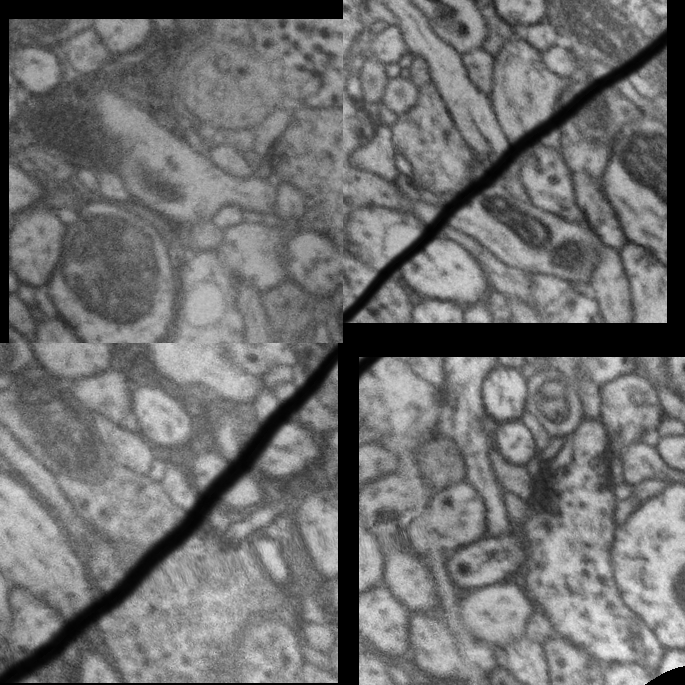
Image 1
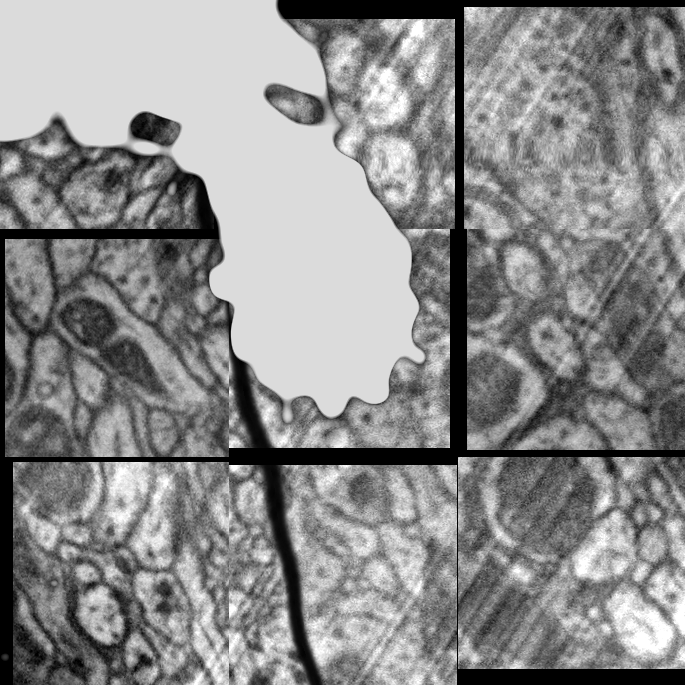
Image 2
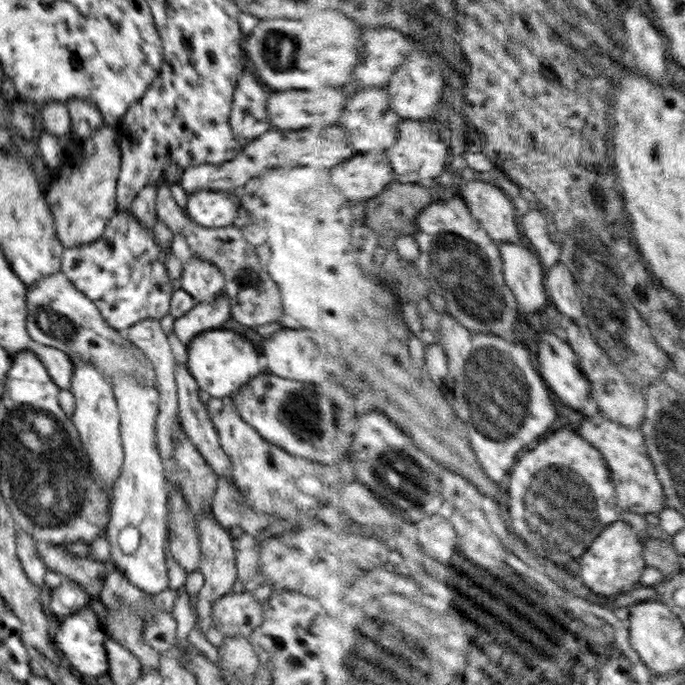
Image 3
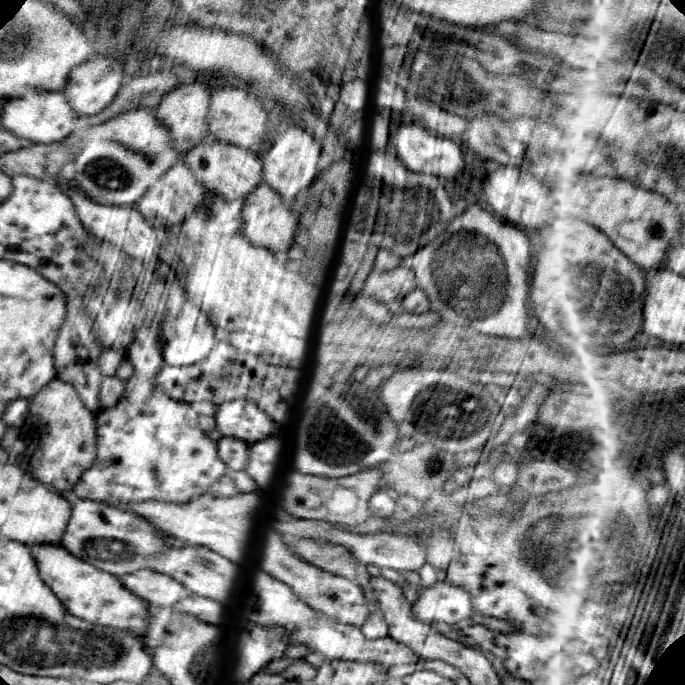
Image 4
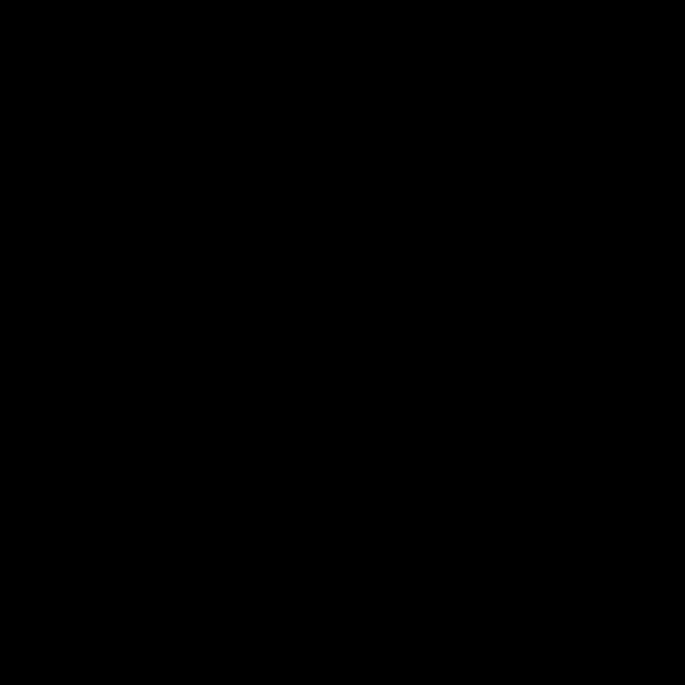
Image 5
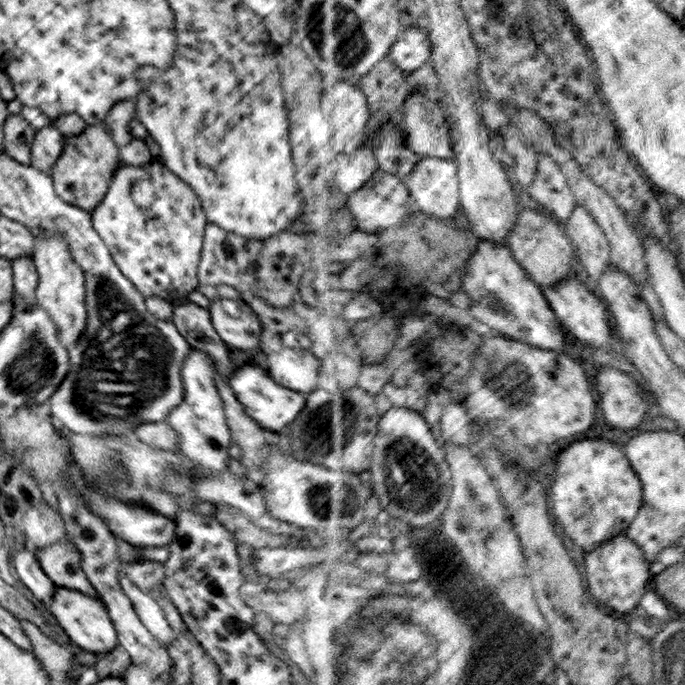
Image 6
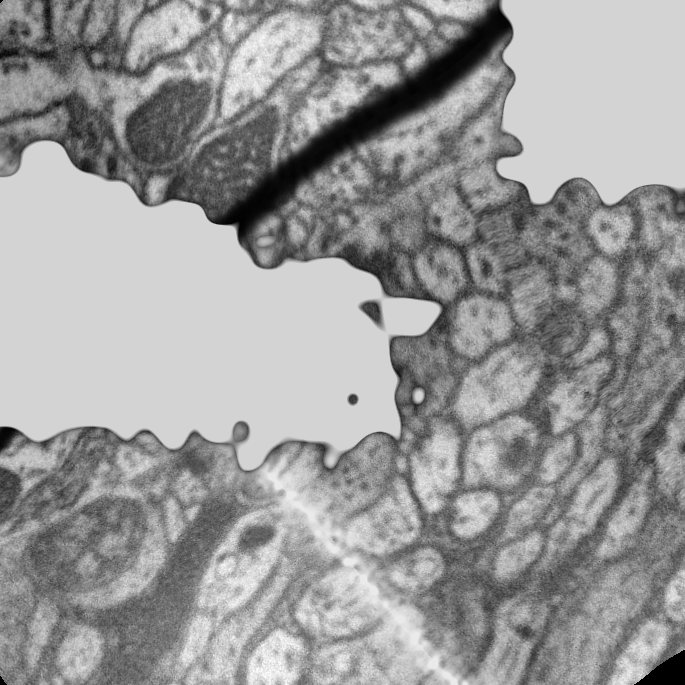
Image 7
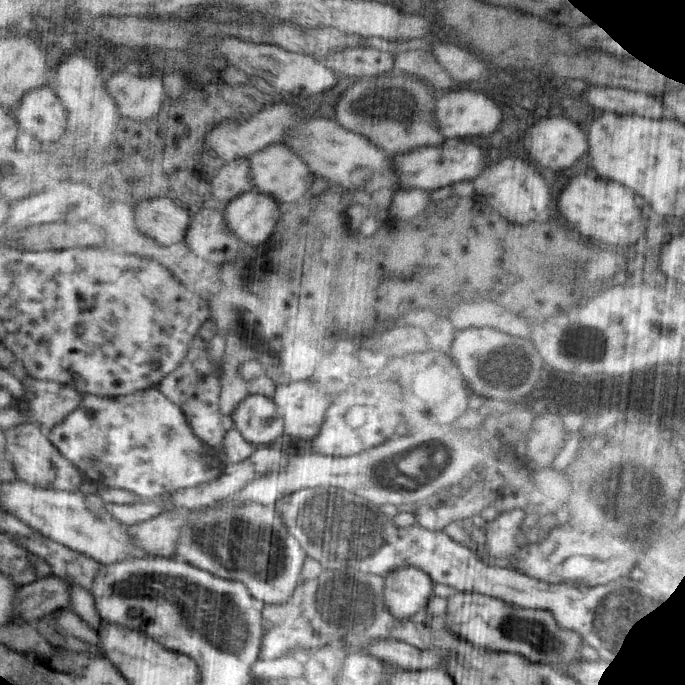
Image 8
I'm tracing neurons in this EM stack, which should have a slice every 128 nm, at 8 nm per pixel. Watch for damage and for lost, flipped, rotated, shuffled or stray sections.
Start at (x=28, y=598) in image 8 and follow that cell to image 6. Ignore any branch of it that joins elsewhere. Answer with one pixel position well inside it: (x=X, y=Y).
(x=16, y=240)

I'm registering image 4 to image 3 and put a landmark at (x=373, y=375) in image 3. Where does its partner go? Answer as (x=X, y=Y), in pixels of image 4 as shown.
(x=365, y=360)

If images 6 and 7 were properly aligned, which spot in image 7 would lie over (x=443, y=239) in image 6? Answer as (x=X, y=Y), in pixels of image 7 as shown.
(x=442, y=352)

